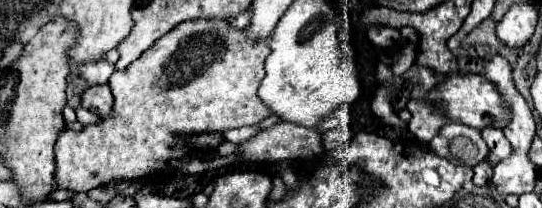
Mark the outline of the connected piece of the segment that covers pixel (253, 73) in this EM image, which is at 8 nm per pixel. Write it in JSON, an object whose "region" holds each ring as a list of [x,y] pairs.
{"region":[[[226,20],[182,22],[152,48],[148,48],[126,70],[114,72],[108,80],[114,94],[114,116],[102,124],[84,126],[82,132],[66,130],[58,136],[56,182],[58,188],[88,192],[114,180],[148,180],[156,172],[178,170],[186,156],[184,138],[202,132],[226,132],[242,126],[256,126],[270,116],[256,90],[264,76],[264,60],[270,54],[266,40],[252,44],[244,30],[234,30]]]}

